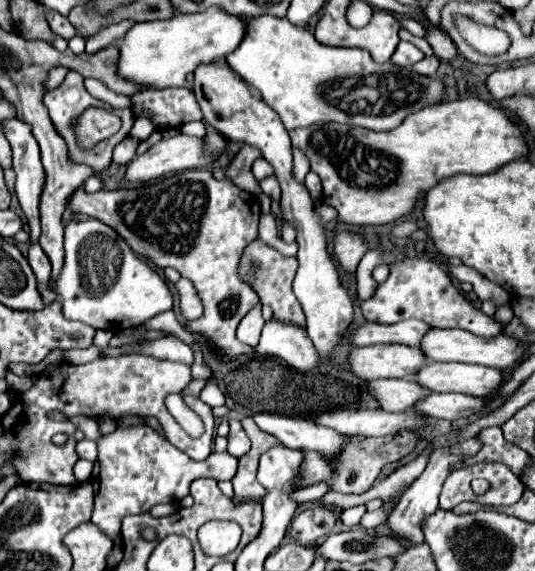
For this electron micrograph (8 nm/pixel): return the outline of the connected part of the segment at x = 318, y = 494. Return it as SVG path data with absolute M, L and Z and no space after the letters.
M317 483L313 487L305 487L295 490L290 494L290 498L297 503L305 503L305 501L315 501L315 499L321 499L323 495L327 493L327 487L323 483Z

